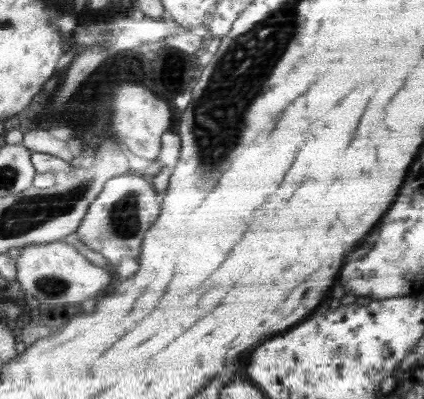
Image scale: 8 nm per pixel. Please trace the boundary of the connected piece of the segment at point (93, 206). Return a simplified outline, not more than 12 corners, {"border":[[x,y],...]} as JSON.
{"border":[[129,172],[105,182],[76,233],[109,264],[139,257],[166,193]]}

